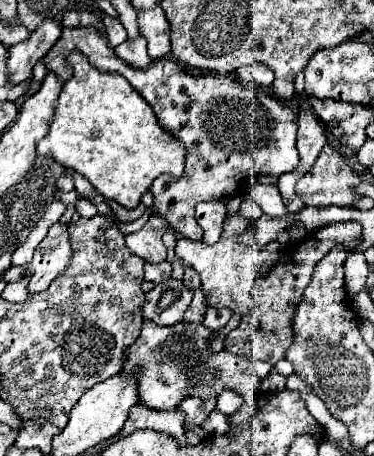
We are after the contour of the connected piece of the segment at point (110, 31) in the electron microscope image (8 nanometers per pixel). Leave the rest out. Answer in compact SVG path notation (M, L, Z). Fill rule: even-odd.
M104 16L104 28L106 28L106 38L110 42L110 46L118 46L126 40L126 30L122 26L122 22L118 18L110 18L110 16Z

